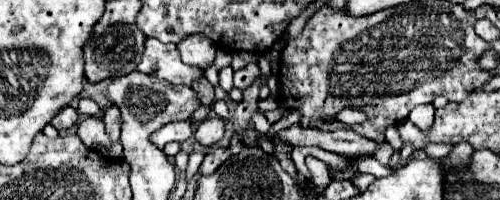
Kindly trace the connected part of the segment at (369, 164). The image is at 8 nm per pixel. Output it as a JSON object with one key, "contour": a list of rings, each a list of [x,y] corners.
{"contour":[[[359,157],[359,159],[357,159],[357,169],[359,169],[361,173],[371,173],[371,175],[375,175],[375,177],[385,177],[385,175],[391,175],[391,173],[393,173],[389,167],[379,165],[379,161],[373,159],[373,157]]]}

